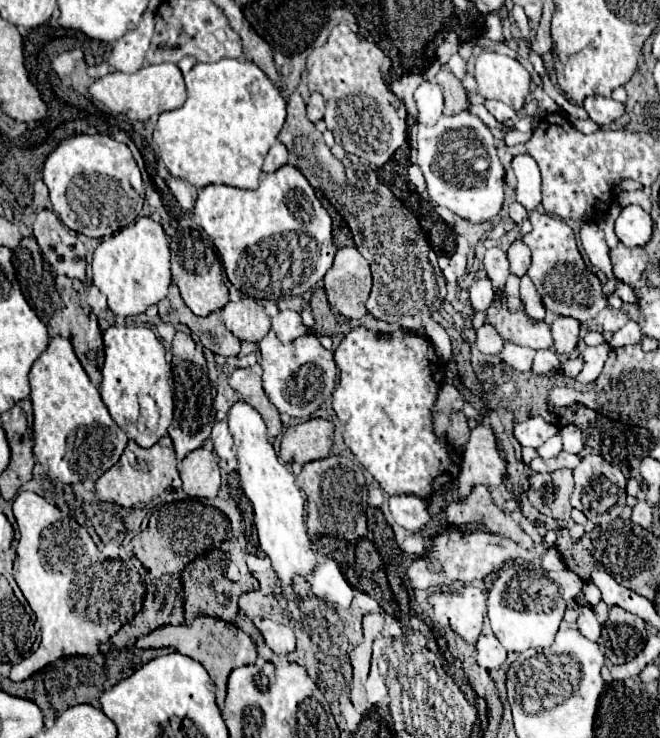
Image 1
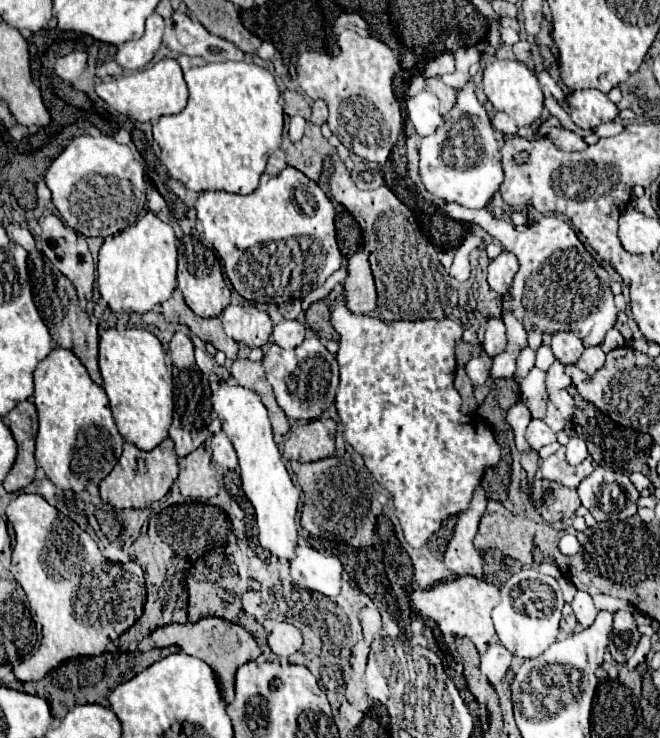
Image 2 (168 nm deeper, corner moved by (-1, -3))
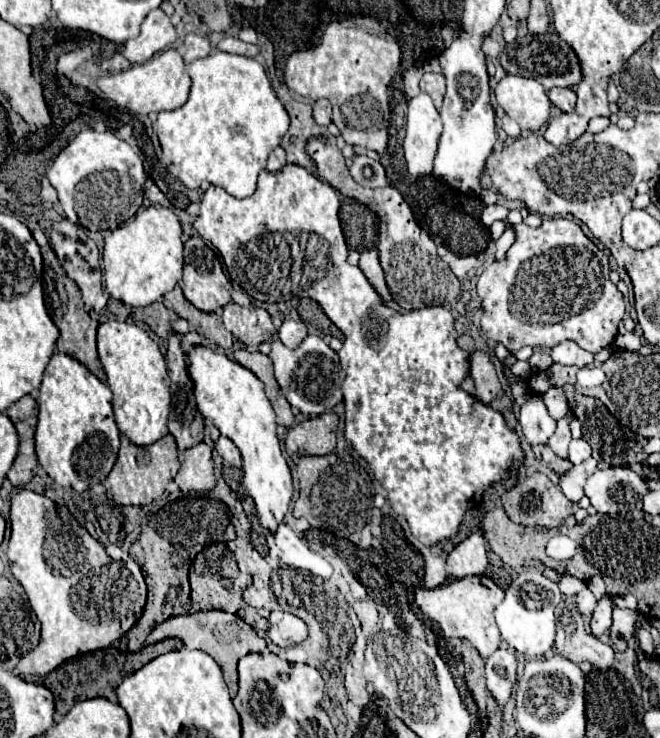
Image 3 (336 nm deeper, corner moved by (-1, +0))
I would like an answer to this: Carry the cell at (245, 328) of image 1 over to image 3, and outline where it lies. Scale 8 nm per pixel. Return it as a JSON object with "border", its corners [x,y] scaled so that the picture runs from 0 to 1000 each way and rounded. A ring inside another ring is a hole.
{"border":[[[344,411],[338,416],[338,440],[380,476],[386,476],[392,465],[408,462],[417,451],[411,430],[402,419],[365,416],[359,411]]]}

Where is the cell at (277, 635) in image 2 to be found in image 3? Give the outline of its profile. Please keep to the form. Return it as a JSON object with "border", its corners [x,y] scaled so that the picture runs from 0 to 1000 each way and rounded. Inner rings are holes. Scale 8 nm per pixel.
{"border":[[[411,831],[408,847],[405,858],[423,877],[441,877],[465,866],[465,847],[441,831]]]}

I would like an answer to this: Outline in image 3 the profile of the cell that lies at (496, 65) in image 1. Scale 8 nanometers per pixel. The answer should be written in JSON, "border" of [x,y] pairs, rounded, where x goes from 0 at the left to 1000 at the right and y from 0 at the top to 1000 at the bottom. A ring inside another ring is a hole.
{"border":[[[768,99],[759,110],[753,110],[747,123],[753,140],[789,169],[789,175],[814,178],[829,164],[835,140],[817,110]]]}

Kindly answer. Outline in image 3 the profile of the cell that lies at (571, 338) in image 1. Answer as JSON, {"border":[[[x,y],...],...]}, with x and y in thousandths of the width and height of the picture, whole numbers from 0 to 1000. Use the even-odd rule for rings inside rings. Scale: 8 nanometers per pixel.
{"border":[[[853,462],[835,473],[835,484],[841,492],[850,495],[871,495],[871,497],[889,497],[898,492],[898,481],[886,473],[880,473],[871,462]]]}

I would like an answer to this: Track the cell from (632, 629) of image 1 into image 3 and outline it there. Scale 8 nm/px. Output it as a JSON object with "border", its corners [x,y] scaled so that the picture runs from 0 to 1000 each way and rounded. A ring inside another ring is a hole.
{"border":[[[929,822],[929,847],[926,847],[926,869],[935,882],[950,879],[950,869],[962,860],[965,828]]]}

